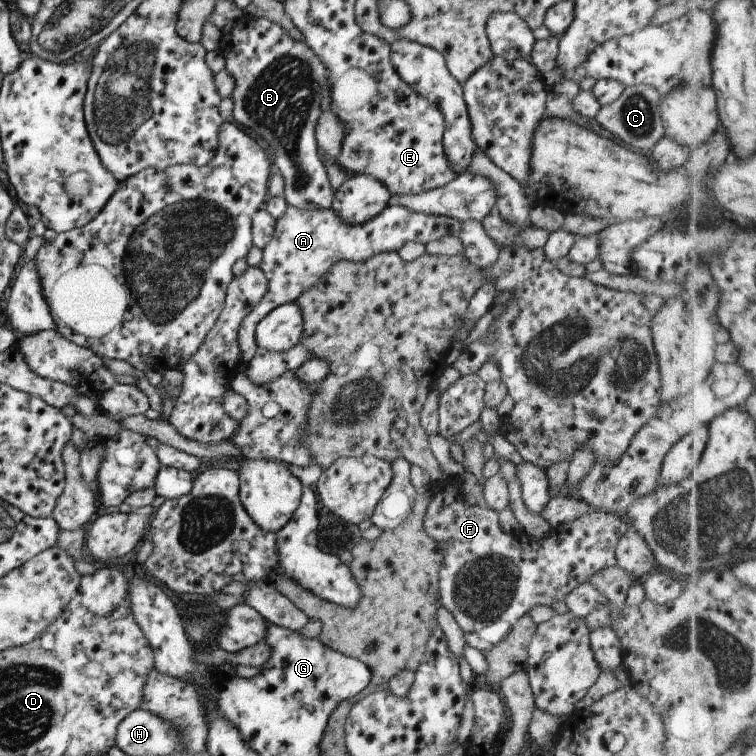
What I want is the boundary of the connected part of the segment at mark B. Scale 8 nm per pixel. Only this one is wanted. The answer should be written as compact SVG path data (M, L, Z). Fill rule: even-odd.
M243 15L233 23L233 26L230 28L230 32L227 34L222 34L220 36L217 49L220 51L221 56L224 58L224 69L229 76L233 79L233 90L230 96L232 100L232 118L233 122L241 123L243 128L249 128L249 130L253 129L253 132L259 136L259 138L263 138L263 142L267 142L267 146L269 146L269 151L271 154L271 159L276 164L279 173L281 174L284 180L284 192L283 198L287 205L291 205L297 209L329 209L333 200L334 192L330 188L329 180L327 179L327 175L325 174L325 168L321 164L322 159L320 158L320 153L318 152L318 146L315 142L314 137L314 126L320 113L319 110L319 98L318 92L321 86L328 84L328 74L326 73L326 68L321 64L321 61L317 58L316 54L313 54L313 51L302 41L293 41L287 35L285 35L284 31L279 27L279 25L274 24L263 17L251 17Z

